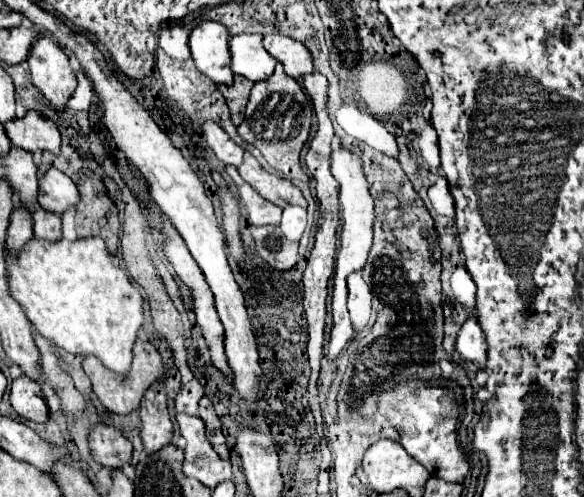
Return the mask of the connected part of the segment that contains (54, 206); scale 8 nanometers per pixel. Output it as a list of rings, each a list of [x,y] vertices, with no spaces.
[[[48,169],[44,173],[38,191],[38,203],[46,211],[62,215],[70,205],[78,203],[76,185],[72,183],[72,179],[68,179],[68,175],[64,175],[58,169]]]

